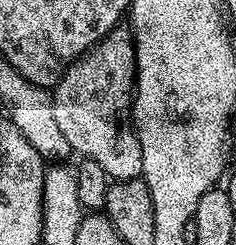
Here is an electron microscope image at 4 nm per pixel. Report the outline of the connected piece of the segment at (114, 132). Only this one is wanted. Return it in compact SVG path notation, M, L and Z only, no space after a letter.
M117 27L108 32L93 49L78 58L51 90L55 122L62 134L66 135L71 152L76 155L81 153L81 158L98 163L98 167L102 167L102 171L106 171L112 181L129 181L141 176L142 147L138 143L135 129L132 128L132 95L135 87L136 44L131 28Z

